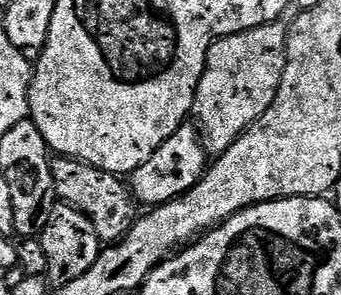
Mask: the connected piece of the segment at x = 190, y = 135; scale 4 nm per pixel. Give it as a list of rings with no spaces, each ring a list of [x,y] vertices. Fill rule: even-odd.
[[[184,125],[177,129],[177,133],[173,133],[173,137],[169,137],[169,141],[161,145],[161,149],[157,149],[157,153],[153,153],[153,157],[149,157],[149,161],[145,161],[145,165],[131,172],[129,188],[140,204],[148,203],[146,206],[154,209],[193,189],[193,185],[197,185],[203,178],[208,166],[209,152],[198,126]]]

